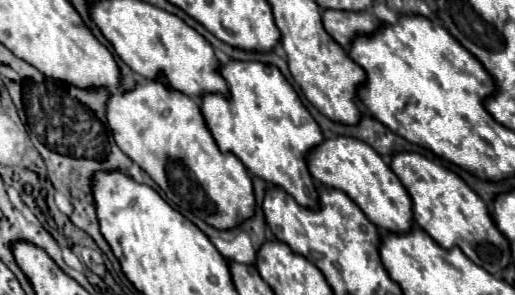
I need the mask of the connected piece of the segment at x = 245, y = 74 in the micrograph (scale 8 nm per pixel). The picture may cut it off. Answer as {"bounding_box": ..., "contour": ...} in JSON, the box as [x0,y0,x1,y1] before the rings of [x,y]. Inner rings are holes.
{"bounding_box":[201,60,323,208],"contour":[[[229,60],[227,64],[221,64],[219,68],[221,76],[225,78],[229,86],[229,96],[225,94],[203,94],[201,96],[201,114],[205,118],[205,126],[213,134],[217,146],[221,152],[233,152],[255,176],[263,178],[265,182],[279,184],[285,192],[289,192],[299,204],[305,208],[317,208],[317,188],[307,172],[307,164],[303,156],[307,154],[307,148],[313,148],[323,140],[319,124],[313,120],[309,110],[299,100],[293,86],[285,80],[285,76],[279,72],[277,66],[263,64],[263,62],[243,62],[243,60]]]}

